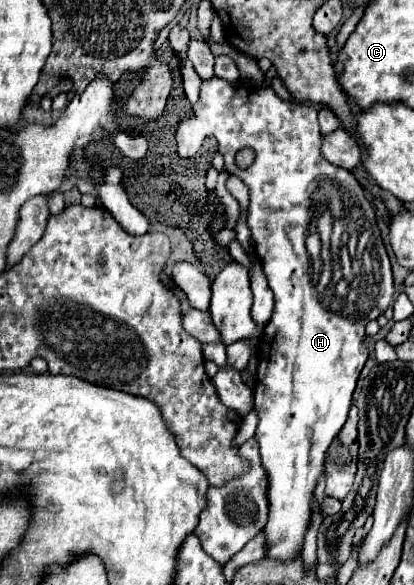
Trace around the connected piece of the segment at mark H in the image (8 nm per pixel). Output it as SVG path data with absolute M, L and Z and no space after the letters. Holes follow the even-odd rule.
M211 77L201 85L201 97L193 105L193 117L183 121L177 131L177 153L181 157L193 157L201 147L205 137L215 137L219 143L219 153L225 159L225 167L229 173L237 175L249 189L249 209L247 209L247 227L251 231L251 239L255 243L255 253L263 265L269 289L275 295L275 309L271 321L265 325L261 343L259 343L259 369L257 369L257 385L255 393L255 411L259 415L259 431L255 431L255 439L259 443L261 465L267 473L269 489L269 521L263 529L267 559L293 561L301 555L303 537L311 525L313 513L313 493L317 481L325 469L325 451L341 431L347 421L347 413L351 407L351 395L357 383L357 377L367 361L367 345L365 345L365 325L389 307L393 297L393 273L383 241L375 241L379 249L379 273L383 273L383 285L379 285L379 297L375 297L375 309L367 313L367 317L339 317L339 313L331 313L331 309L323 309L323 301L319 301L319 293L315 293L315 285L311 283L311 263L305 249L307 227L311 219L311 195L319 189L323 179L333 179L341 187L351 191L351 217L355 221L363 221L363 229L371 229L375 233L375 213L369 199L363 193L363 187L343 167L331 165L321 155L321 133L317 123L317 109L311 105L287 103L277 97L271 87L261 87L257 91L247 89L243 83L227 83L219 77ZM241 147L251 147L255 151L255 161L249 169L239 169L235 165L235 153Z

